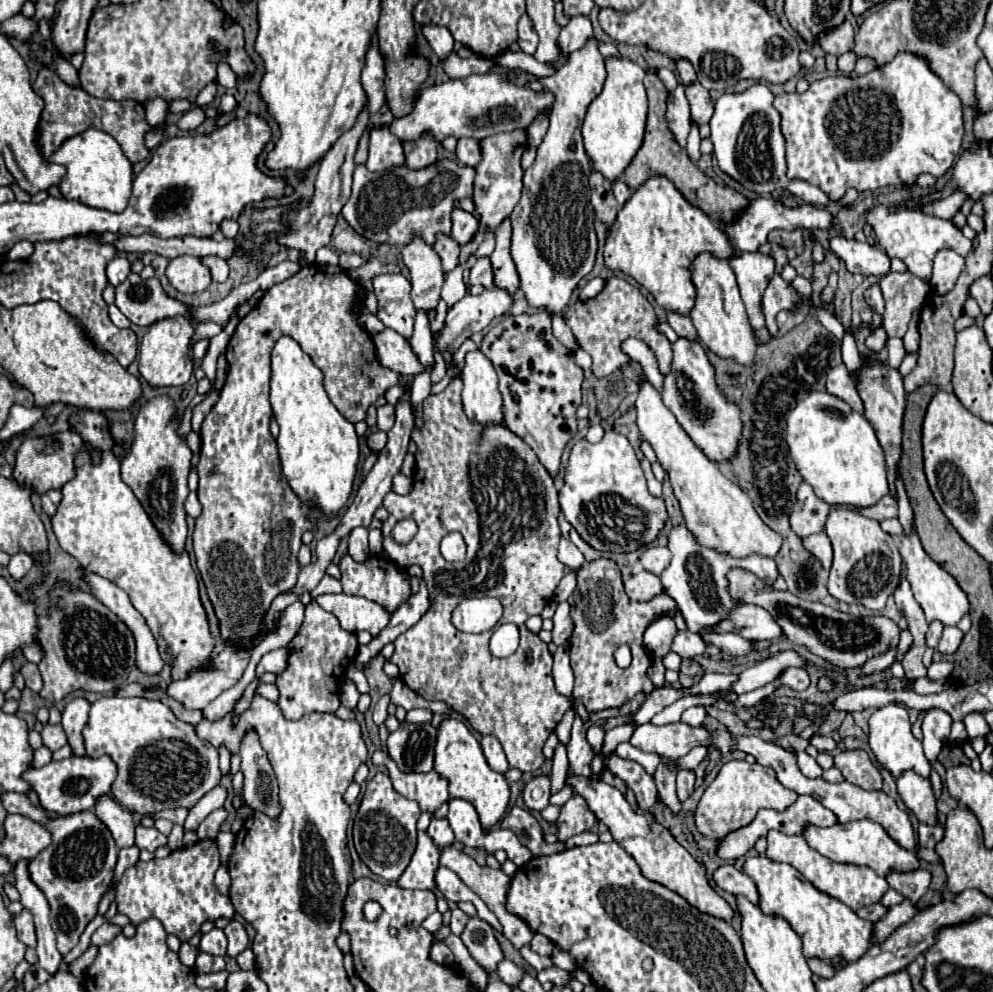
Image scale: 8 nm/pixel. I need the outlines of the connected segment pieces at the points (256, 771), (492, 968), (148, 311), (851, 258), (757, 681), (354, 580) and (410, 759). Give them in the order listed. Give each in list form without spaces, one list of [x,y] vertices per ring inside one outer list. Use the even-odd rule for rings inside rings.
[[[248,732],[242,746],[242,774],[244,774],[244,802],[250,810],[278,818],[282,806],[278,802],[278,782],[268,762],[264,748],[254,732]]]
[[[478,916],[470,918],[468,926],[462,932],[462,942],[468,948],[470,956],[482,966],[482,970],[486,974],[496,974],[498,972],[498,964],[504,960],[502,950],[494,938],[494,928],[480,920]]]
[[[134,272],[130,274],[130,278],[116,286],[114,304],[132,324],[150,326],[156,320],[172,318],[176,314],[190,318],[188,310],[182,302],[164,294],[158,278],[148,278],[148,282],[146,282]]]
[[[830,236],[828,242],[830,252],[836,254],[846,264],[846,270],[852,274],[884,276],[890,270],[890,258],[876,246],[862,244],[854,238],[848,240],[844,236]]]
[[[794,650],[778,652],[774,658],[766,658],[760,664],[754,664],[754,666],[742,670],[740,680],[732,686],[732,690],[738,692],[738,694],[752,692],[752,690],[762,688],[768,682],[772,682],[784,668],[788,668],[788,666],[802,668],[804,664],[806,664],[806,660],[798,652],[794,652]]]
[[[344,554],[338,564],[342,572],[342,586],[344,594],[354,594],[354,596],[364,596],[376,604],[380,604],[388,614],[394,614],[404,600],[410,598],[410,576],[406,574],[404,568],[400,568],[396,562],[392,562],[386,556],[370,556],[366,562],[354,562],[350,554]]]
[[[404,722],[396,732],[388,736],[388,754],[402,772],[430,772],[434,766],[434,742],[436,742],[436,728],[430,722],[426,724]]]

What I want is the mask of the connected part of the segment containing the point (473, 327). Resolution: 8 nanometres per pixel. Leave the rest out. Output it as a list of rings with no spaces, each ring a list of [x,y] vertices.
[[[492,288],[492,290],[486,290],[482,296],[472,296],[472,294],[466,294],[460,302],[456,302],[448,314],[446,314],[446,322],[442,326],[442,330],[438,330],[436,334],[436,350],[442,354],[442,350],[450,350],[450,370],[456,368],[456,362],[454,362],[454,354],[456,350],[462,346],[462,342],[466,338],[470,338],[474,332],[480,332],[484,330],[494,318],[502,316],[510,306],[512,306],[512,296],[504,290],[498,290],[498,288]]]

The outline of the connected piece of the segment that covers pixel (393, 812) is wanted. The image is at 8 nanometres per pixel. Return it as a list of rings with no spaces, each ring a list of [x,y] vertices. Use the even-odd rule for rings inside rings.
[[[378,772],[366,786],[360,810],[354,818],[354,846],[360,860],[380,878],[388,882],[398,882],[402,872],[406,870],[414,848],[416,848],[416,820],[420,816],[420,808],[414,800],[402,798],[392,788],[388,774]]]

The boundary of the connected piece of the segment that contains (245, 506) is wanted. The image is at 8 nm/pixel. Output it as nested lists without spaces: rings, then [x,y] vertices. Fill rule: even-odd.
[[[310,264],[290,280],[268,288],[252,312],[240,320],[234,336],[230,338],[226,350],[228,378],[220,390],[220,400],[204,418],[200,430],[202,444],[198,462],[198,500],[202,504],[202,514],[196,518],[194,528],[196,564],[206,584],[208,598],[212,600],[216,616],[220,618],[220,634],[228,642],[244,642],[248,646],[248,642],[262,630],[262,616],[270,608],[272,600],[296,584],[300,572],[296,560],[302,544],[300,538],[312,528],[312,524],[306,520],[306,508],[302,502],[298,502],[294,490],[286,486],[286,478],[282,478],[282,466],[278,466],[278,446],[268,430],[272,416],[268,402],[270,352],[274,340],[286,334],[294,338],[308,356],[312,356],[314,364],[324,372],[324,386],[332,404],[350,422],[364,420],[368,406],[374,404],[386,388],[400,382],[400,374],[378,364],[370,334],[356,322],[352,304],[358,300],[358,290],[360,286],[340,266]]]

